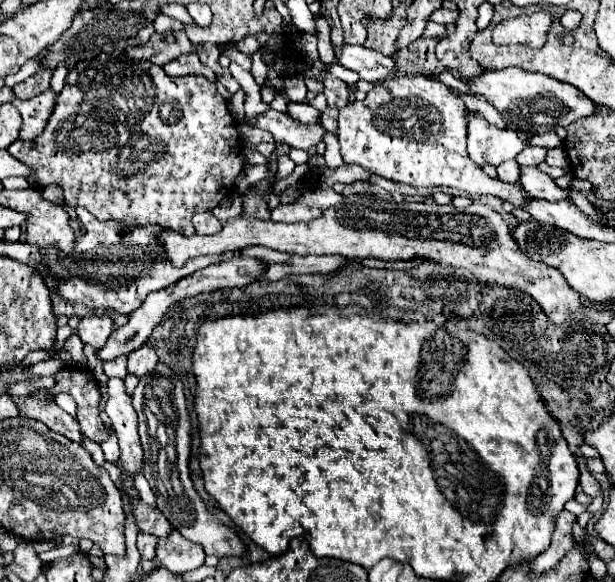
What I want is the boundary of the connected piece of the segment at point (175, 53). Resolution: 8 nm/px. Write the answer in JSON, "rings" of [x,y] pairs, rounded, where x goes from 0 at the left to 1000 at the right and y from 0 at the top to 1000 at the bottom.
{"rings":[[[285,53],[283,65],[283,72],[272,72],[265,58],[252,55],[236,79],[207,82],[207,96],[233,100],[233,103],[242,103],[242,107],[252,107],[252,110],[265,113],[265,110],[272,110],[275,103],[283,103],[293,95],[319,89],[315,77],[307,72],[301,55]]]}

